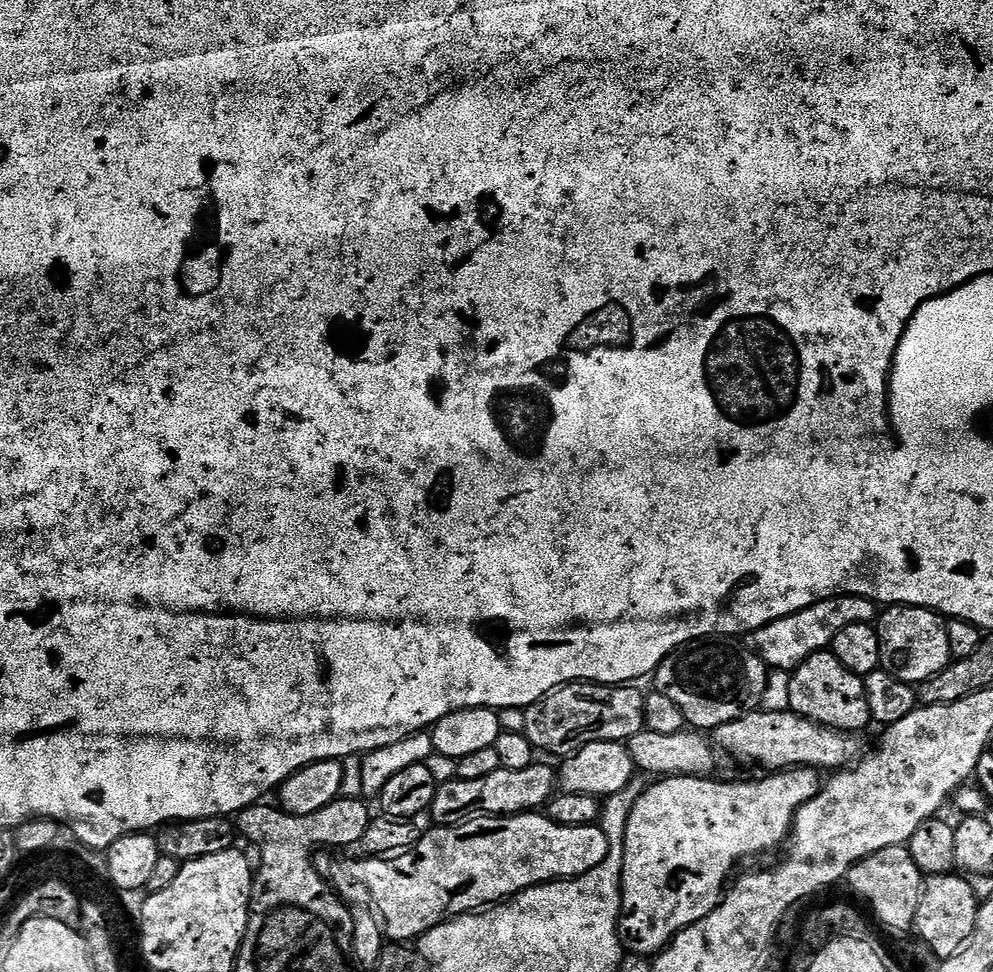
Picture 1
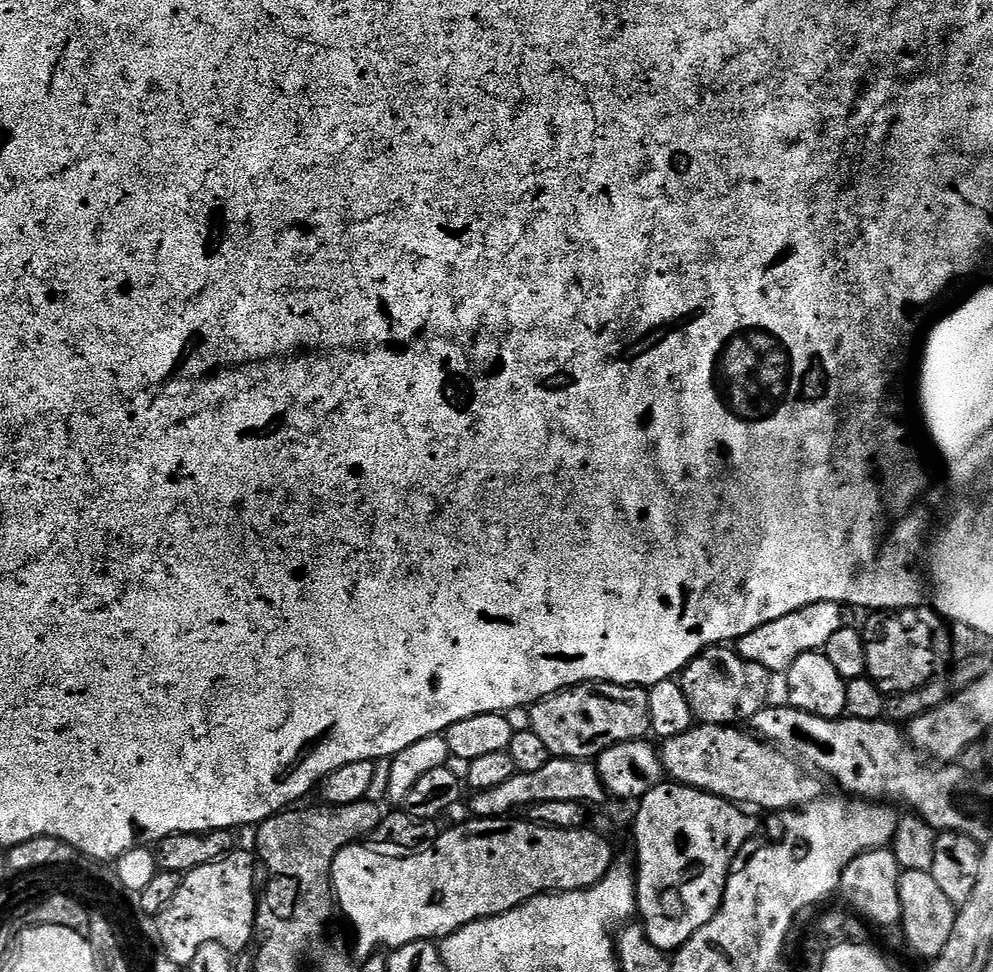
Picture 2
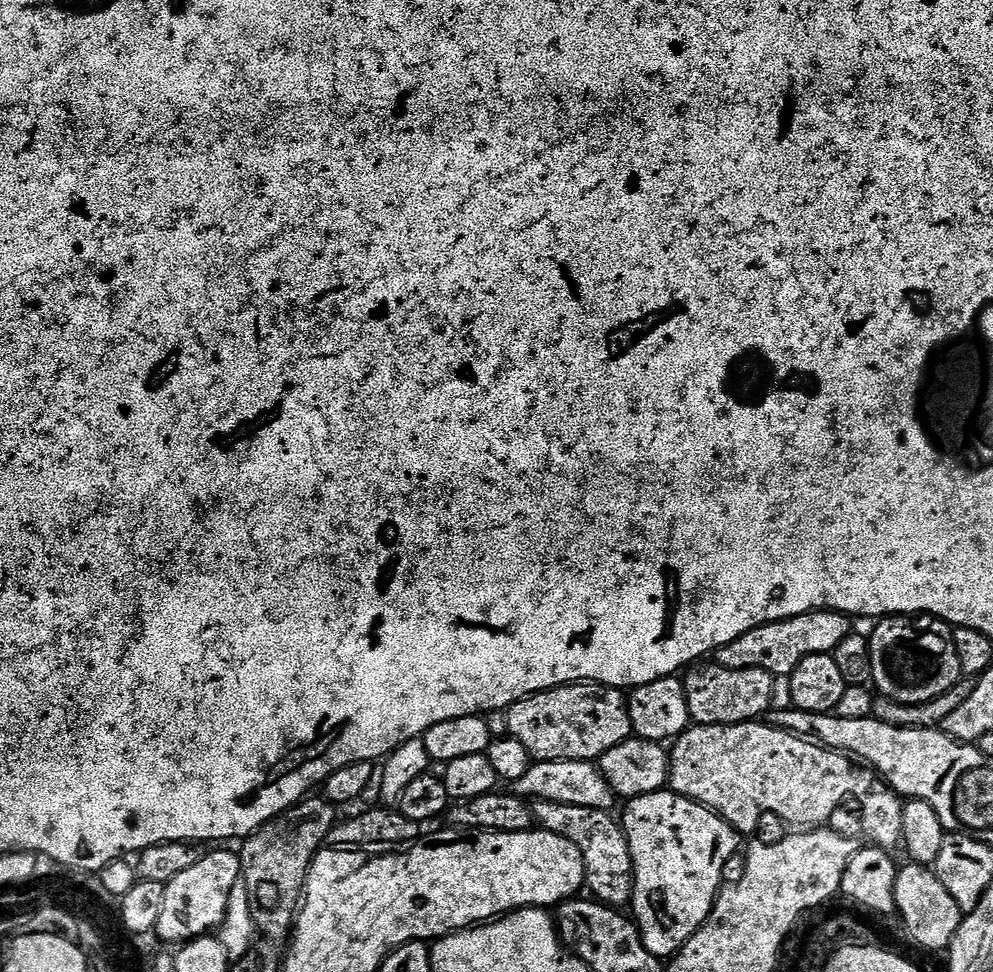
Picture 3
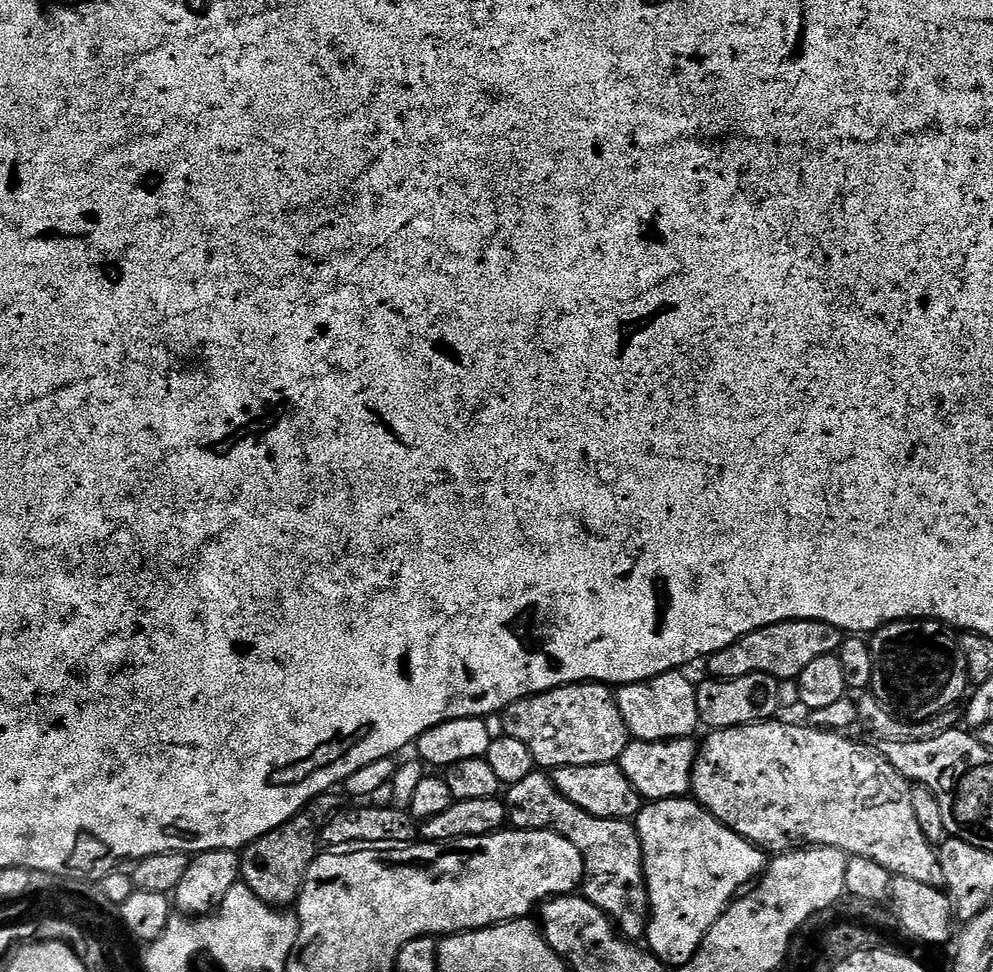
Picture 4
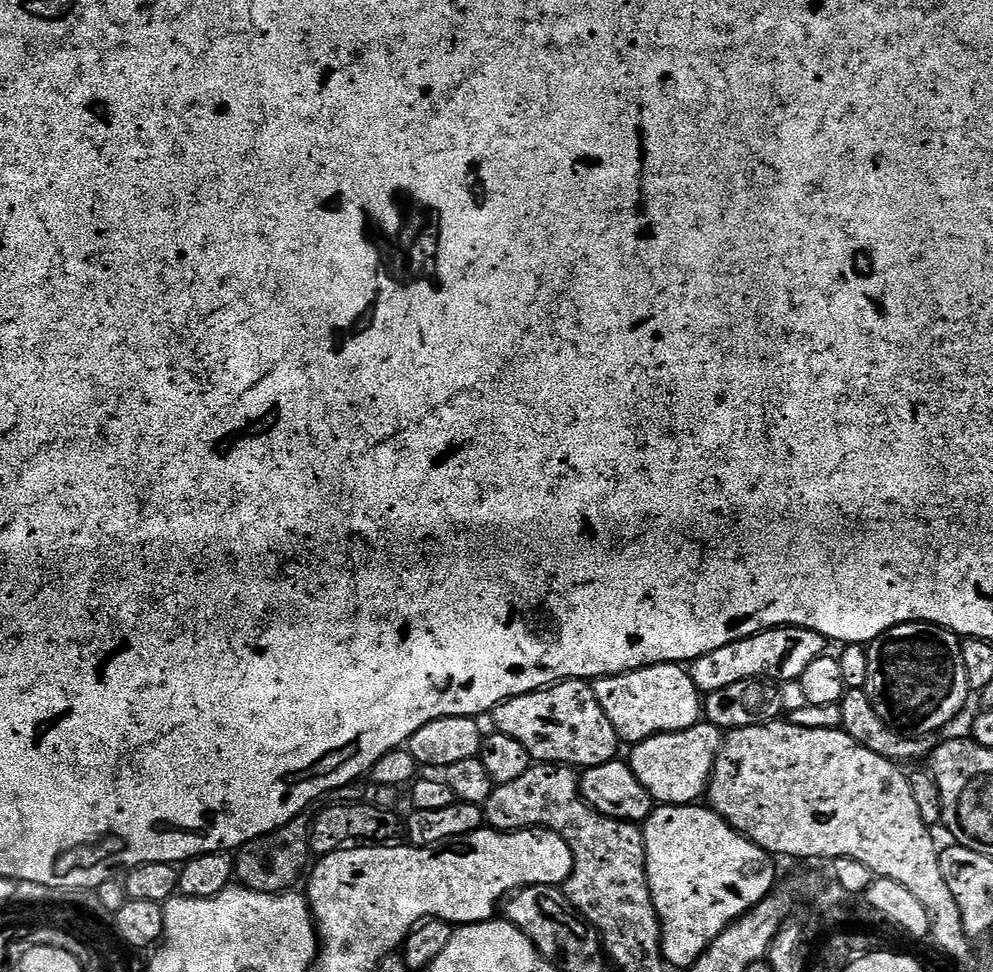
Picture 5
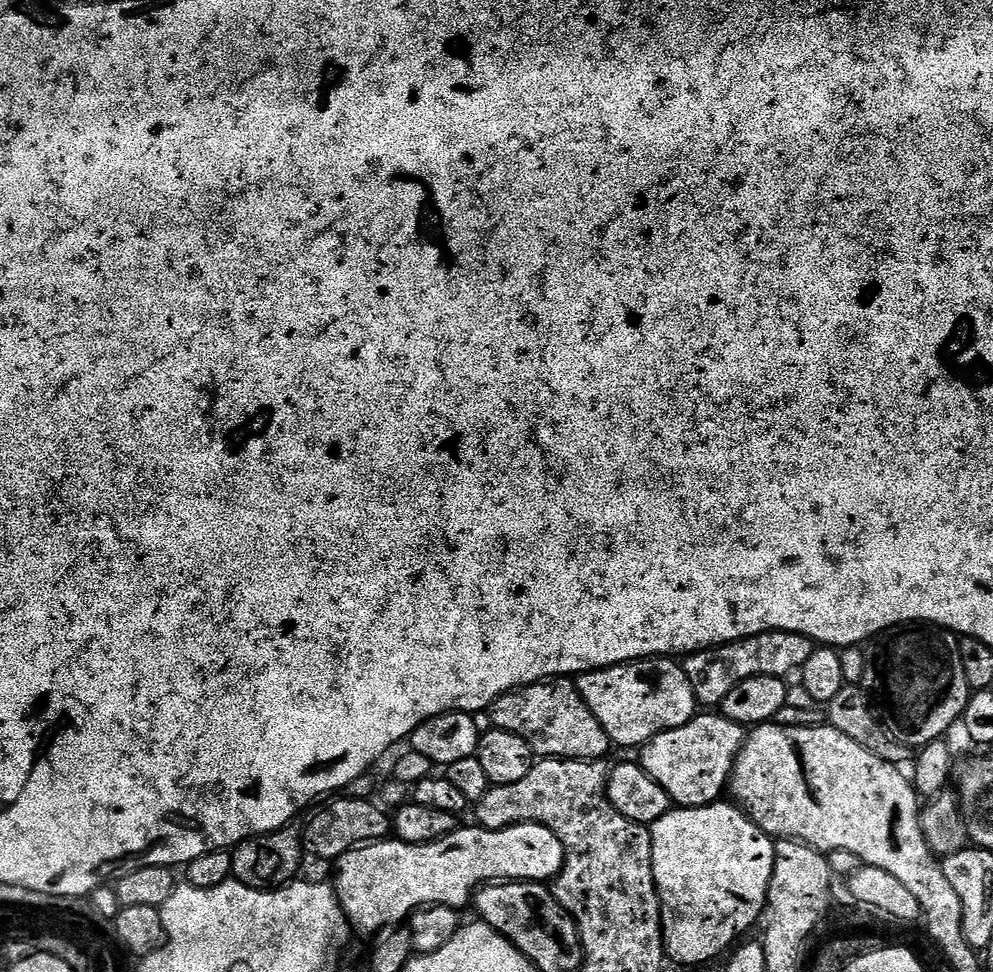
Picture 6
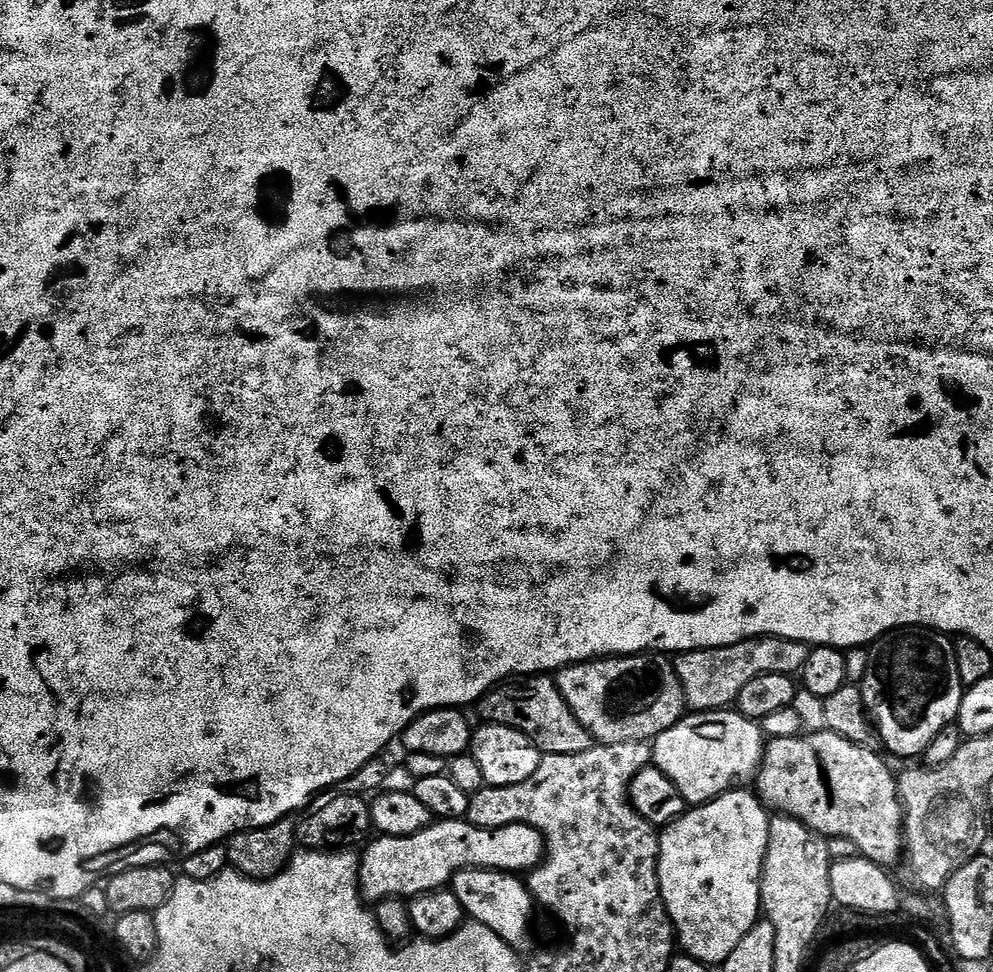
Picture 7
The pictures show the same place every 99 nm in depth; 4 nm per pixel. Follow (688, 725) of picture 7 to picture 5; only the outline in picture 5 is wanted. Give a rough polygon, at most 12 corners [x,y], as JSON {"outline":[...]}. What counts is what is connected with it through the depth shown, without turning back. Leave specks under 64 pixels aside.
{"outline":[[701,722],[631,745],[657,805],[707,793],[721,729]]}

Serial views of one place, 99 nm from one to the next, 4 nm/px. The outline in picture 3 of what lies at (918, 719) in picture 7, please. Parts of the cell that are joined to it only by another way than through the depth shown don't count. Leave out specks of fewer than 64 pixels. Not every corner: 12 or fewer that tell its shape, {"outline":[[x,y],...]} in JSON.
{"outline":[[927,614],[870,632],[881,697],[932,704],[962,680],[953,629]]}

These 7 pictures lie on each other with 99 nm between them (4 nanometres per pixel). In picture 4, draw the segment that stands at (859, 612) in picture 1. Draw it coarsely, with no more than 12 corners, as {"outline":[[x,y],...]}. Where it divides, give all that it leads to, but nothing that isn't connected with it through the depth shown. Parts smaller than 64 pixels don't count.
{"outline":[[783,620],[707,657],[707,675],[770,674],[792,682],[845,633]]}

